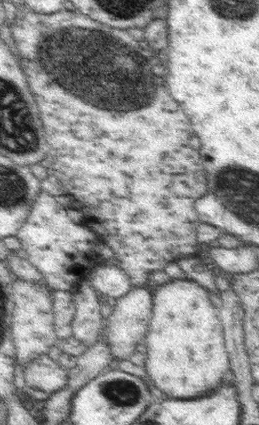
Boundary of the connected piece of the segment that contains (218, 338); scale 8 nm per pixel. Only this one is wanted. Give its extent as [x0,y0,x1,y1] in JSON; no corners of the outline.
[142,278,231,400]

